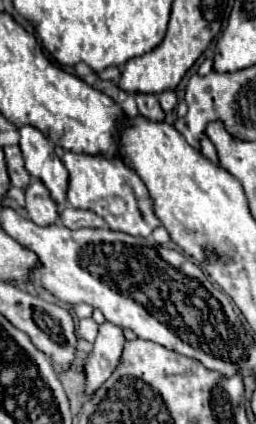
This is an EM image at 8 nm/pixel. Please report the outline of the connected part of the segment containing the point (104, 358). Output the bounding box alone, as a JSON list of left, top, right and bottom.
[84,321,126,393]

